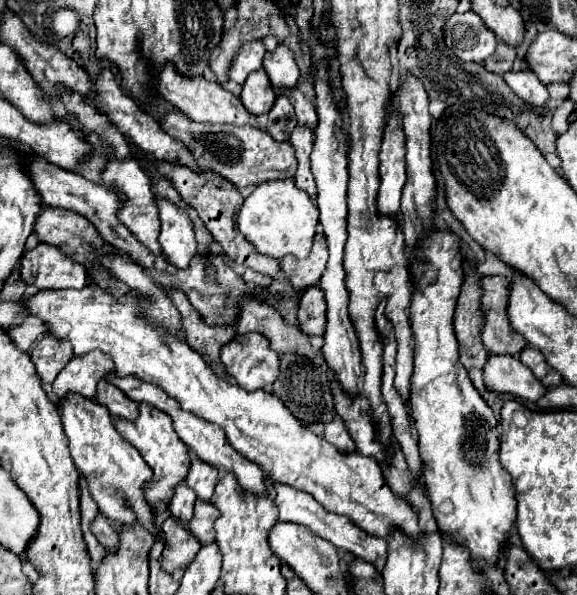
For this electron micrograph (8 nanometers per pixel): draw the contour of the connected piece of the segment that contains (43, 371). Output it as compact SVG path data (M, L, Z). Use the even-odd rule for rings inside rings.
M45 336L43 340L39 340L37 348L31 352L31 360L37 368L37 374L47 384L55 380L59 368L63 368L63 364L67 364L67 360L71 358L73 358L71 344L59 342L53 336Z

